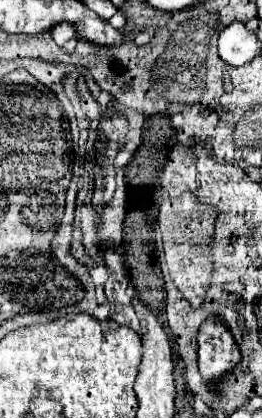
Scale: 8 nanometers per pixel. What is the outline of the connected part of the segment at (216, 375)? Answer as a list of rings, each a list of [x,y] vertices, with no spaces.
[[[210,317],[198,333],[198,367],[206,383],[212,383],[232,371],[240,361],[238,345],[230,331],[218,319]]]

